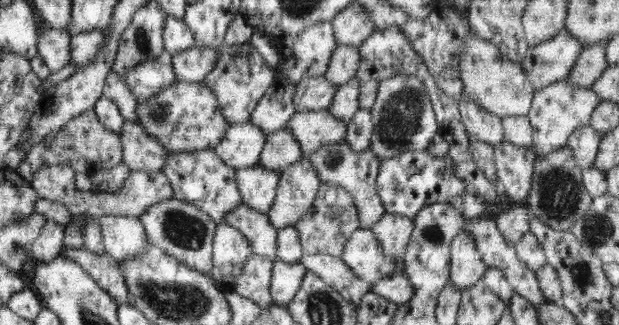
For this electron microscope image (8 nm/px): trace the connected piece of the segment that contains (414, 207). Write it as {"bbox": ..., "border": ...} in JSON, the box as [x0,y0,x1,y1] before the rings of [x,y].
{"bbox":[376,151,468,218],"border":[[[412,151],[380,162],[376,179],[376,192],[384,205],[385,213],[397,213],[414,218],[425,206],[447,203],[450,197],[458,197],[468,191],[468,184],[458,179],[450,155],[434,158],[428,151]]]}

